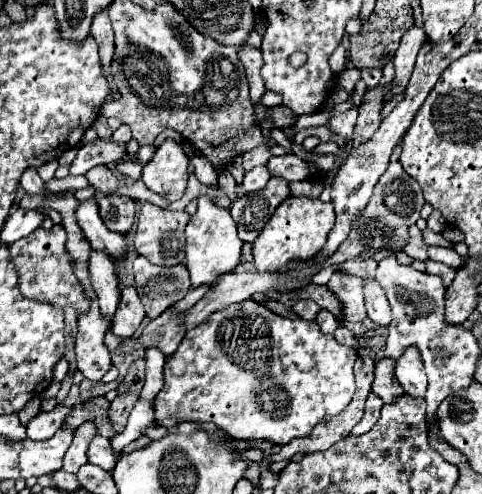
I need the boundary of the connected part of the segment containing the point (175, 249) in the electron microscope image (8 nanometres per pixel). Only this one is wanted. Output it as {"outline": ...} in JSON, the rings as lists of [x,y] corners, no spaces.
{"outline":[[[143,203],[139,211],[137,231],[133,237],[133,245],[137,253],[145,255],[153,265],[179,265],[185,259],[185,235],[183,229],[189,221],[189,215],[185,211],[165,211],[157,205]]]}

